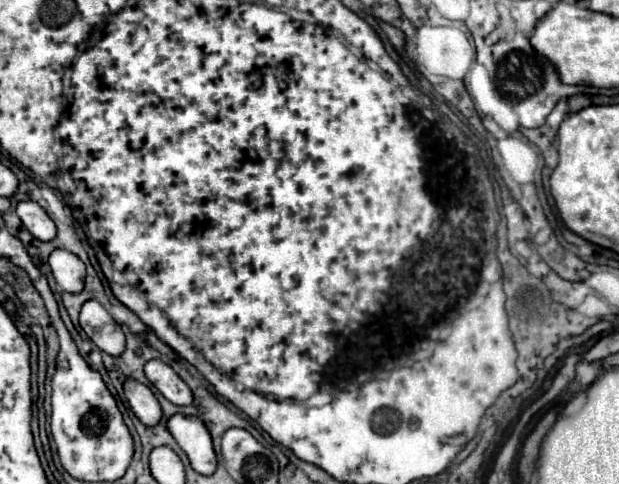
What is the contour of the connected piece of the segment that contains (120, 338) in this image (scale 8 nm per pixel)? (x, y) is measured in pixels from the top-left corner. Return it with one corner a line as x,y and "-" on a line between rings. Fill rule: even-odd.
94,299
86,301
80,309
82,331
100,347
104,353
118,357
126,347
122,327
108,315
108,311

